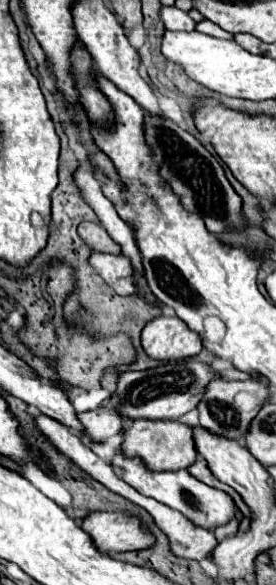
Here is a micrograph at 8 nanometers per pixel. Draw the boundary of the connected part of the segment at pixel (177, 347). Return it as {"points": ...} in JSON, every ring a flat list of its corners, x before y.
{"points":[[161,314,141,332,141,346,153,360,185,360,201,352,201,340,183,320]]}

